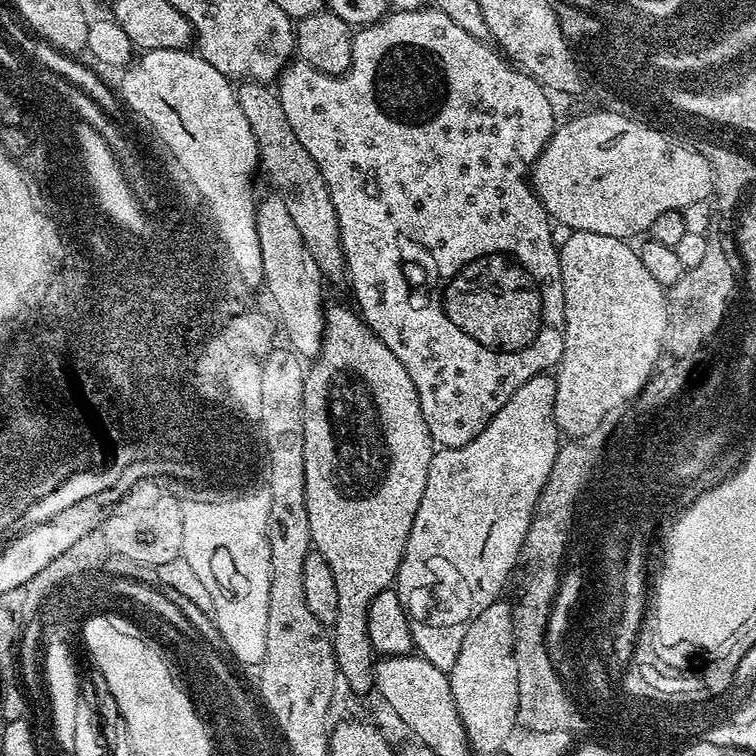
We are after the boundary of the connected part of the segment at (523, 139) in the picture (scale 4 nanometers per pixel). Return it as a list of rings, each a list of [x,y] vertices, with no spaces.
[[[422,6],[418,10],[410,10],[409,12],[392,10],[377,24],[361,27],[352,38],[352,64],[348,71],[342,73],[342,75],[322,74],[318,70],[314,70],[314,66],[303,62],[292,62],[280,73],[279,84],[278,95],[282,102],[282,111],[286,114],[286,122],[290,122],[290,130],[294,130],[294,134],[298,134],[298,142],[302,142],[306,154],[310,154],[310,158],[314,158],[318,170],[324,172],[324,181],[330,190],[334,210],[338,210],[338,226],[340,227],[340,241],[344,251],[346,276],[349,281],[352,279],[352,292],[356,295],[357,302],[360,303],[360,308],[358,307],[359,315],[364,323],[372,329],[372,333],[391,350],[394,358],[398,358],[398,362],[402,362],[402,366],[406,366],[406,374],[410,374],[410,382],[414,382],[414,390],[418,392],[418,402],[422,406],[422,418],[426,418],[426,426],[428,427],[428,433],[432,435],[433,445],[440,448],[466,446],[466,442],[473,440],[492,421],[494,414],[498,414],[498,410],[502,410],[502,406],[506,406],[506,402],[510,402],[514,390],[518,390],[518,386],[522,386],[522,382],[530,382],[530,378],[555,369],[562,358],[562,350],[564,349],[564,291],[562,290],[558,240],[552,237],[553,225],[549,223],[548,212],[530,183],[530,173],[536,159],[547,147],[550,138],[558,127],[556,112],[552,109],[551,98],[553,99],[553,97],[550,95],[549,89],[539,84],[527,72],[517,68],[511,60],[501,55],[491,43],[474,38],[474,34],[466,34],[466,30],[462,30],[462,26],[450,22],[450,18],[446,18],[446,14],[442,14],[437,8],[431,6]]]

